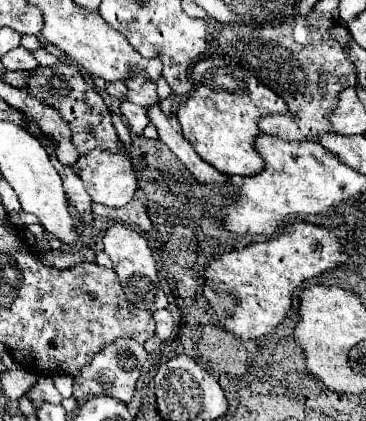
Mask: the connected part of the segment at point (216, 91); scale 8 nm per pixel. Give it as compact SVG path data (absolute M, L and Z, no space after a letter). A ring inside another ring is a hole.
M203 58L195 62L191 70L193 92L187 102L179 106L177 120L181 124L185 140L195 152L229 176L251 176L263 168L263 160L257 154L253 142L259 136L257 120L263 114L283 114L285 102L267 86L263 86L249 70L227 58Z

